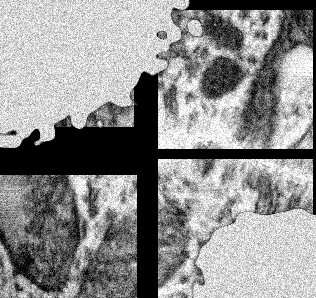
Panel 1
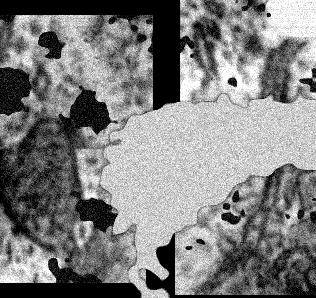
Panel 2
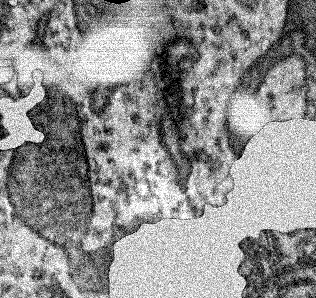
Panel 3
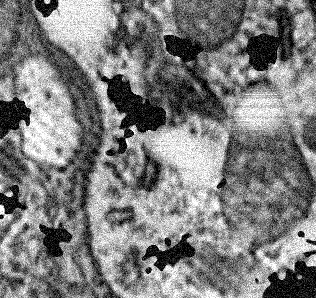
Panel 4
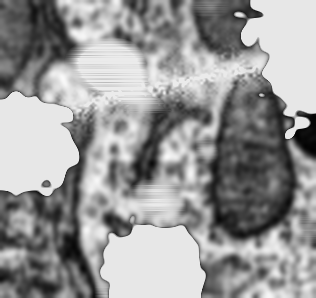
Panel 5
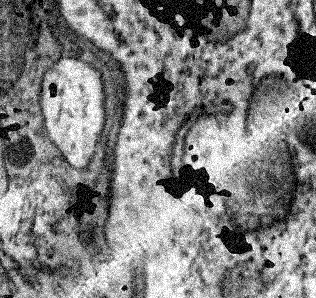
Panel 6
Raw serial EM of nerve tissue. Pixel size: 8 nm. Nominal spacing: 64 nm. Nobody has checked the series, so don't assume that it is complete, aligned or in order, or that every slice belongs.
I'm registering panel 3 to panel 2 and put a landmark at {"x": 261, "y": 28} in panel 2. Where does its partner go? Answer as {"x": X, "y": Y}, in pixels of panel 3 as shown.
{"x": 242, "y": 52}

